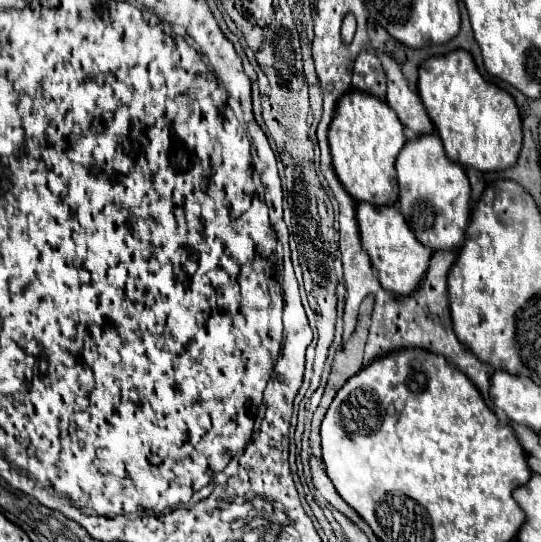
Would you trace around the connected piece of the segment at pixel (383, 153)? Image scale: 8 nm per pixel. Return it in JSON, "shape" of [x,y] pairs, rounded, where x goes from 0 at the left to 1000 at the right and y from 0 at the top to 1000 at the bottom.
{"shape":[[[656,164],[641,168],[627,183],[608,234],[608,268],[619,319],[656,371],[678,371],[693,378],[726,378],[734,371],[738,341],[730,323],[730,293],[749,260],[745,231],[712,186]]]}

